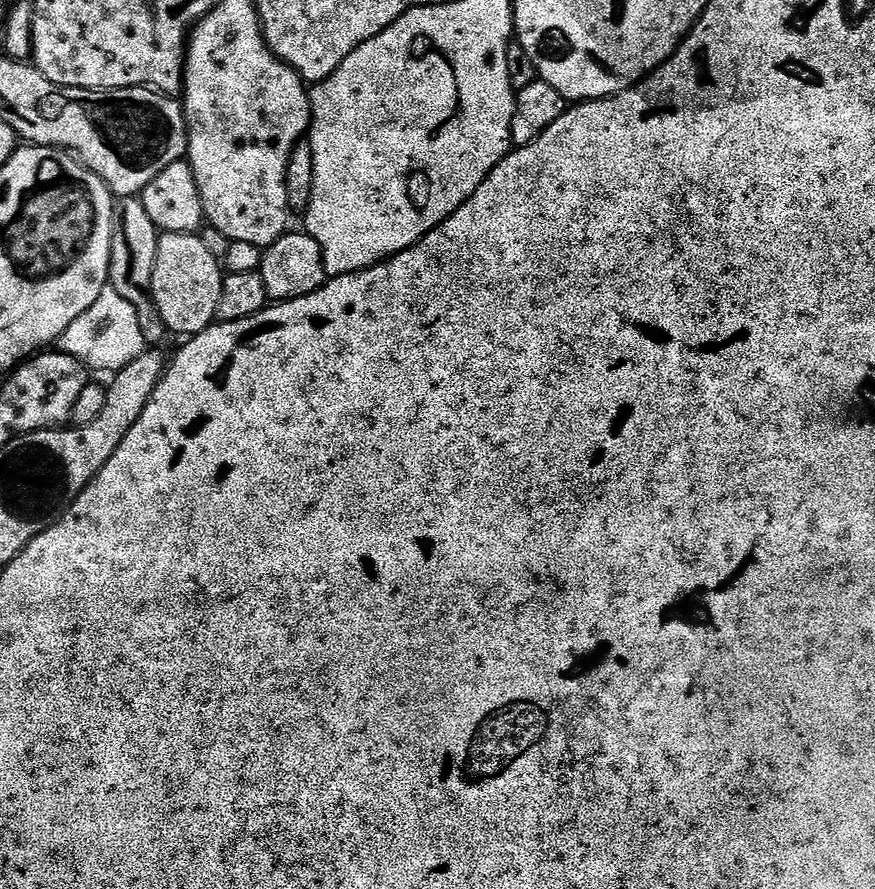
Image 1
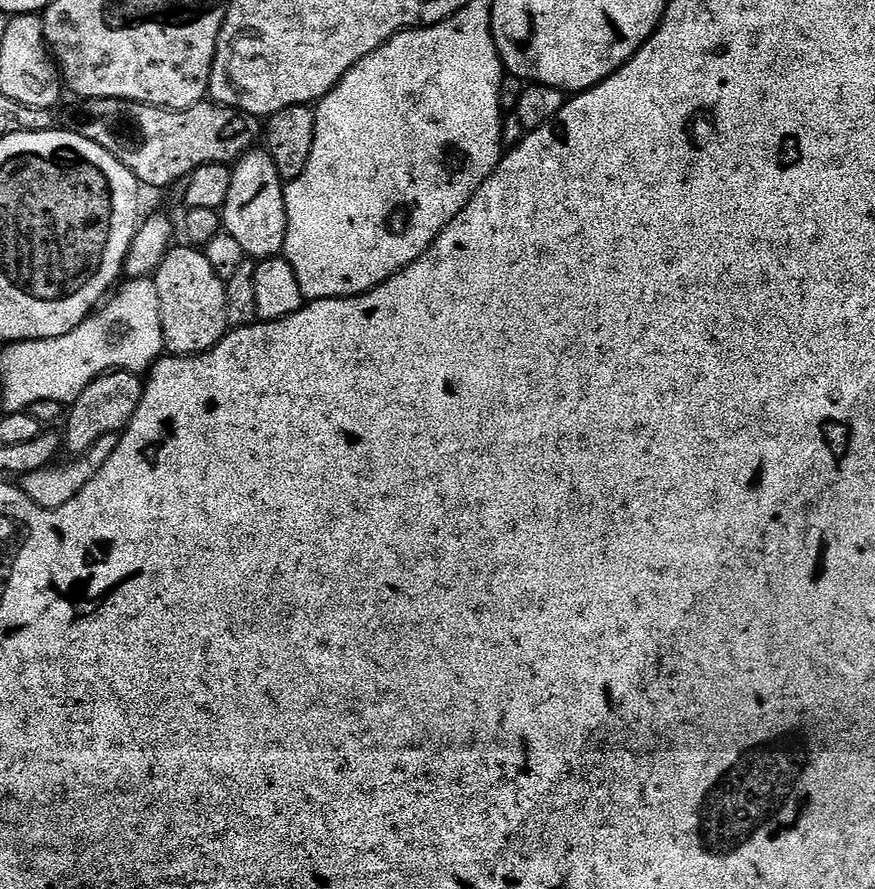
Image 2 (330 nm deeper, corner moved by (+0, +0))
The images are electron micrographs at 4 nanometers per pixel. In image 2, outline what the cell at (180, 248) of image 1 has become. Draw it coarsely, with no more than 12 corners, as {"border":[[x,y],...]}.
{"border":[[169,248],[154,279],[164,347],[195,356],[229,331],[225,281]]}

